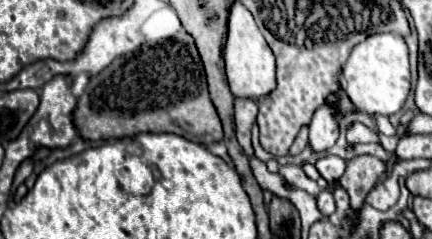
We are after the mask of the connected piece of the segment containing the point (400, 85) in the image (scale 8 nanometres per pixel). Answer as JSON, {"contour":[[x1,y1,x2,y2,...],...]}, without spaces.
{"contour":[[371,34,363,42,359,42,351,50,345,64,343,90,357,110,371,116,391,116,399,112,411,92,409,52,405,40,399,34]]}

